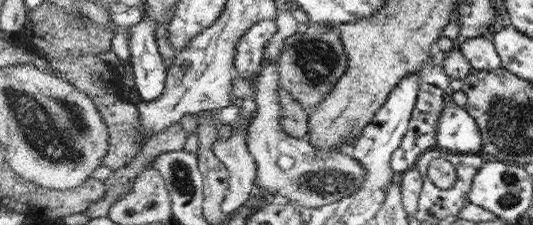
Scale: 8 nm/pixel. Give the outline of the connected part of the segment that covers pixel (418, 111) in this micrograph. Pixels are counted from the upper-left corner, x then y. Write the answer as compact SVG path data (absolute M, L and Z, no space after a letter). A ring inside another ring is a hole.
M425 64L420 70L420 85L415 107L412 112L410 122L408 123L407 133L403 136L402 144L393 152L390 166L393 171L405 172L414 168L417 162L417 156L428 150L436 148L437 139L437 122L443 112L443 95L446 93L445 88L449 86L452 78L444 73L441 66L432 66Z

